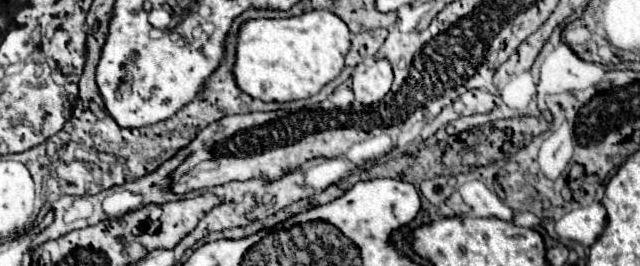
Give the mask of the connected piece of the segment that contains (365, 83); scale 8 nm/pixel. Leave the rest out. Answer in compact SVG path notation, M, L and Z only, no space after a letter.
M388 60L362 62L354 68L352 90L360 104L374 104L382 100L392 86L392 66Z

